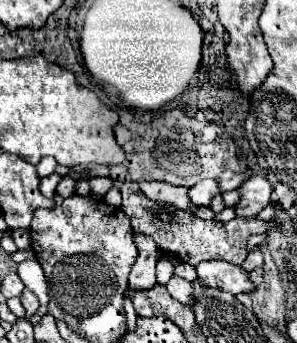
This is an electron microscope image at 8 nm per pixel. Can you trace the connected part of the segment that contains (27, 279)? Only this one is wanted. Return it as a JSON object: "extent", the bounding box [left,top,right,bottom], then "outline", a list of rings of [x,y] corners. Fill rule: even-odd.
{"extent":[17,259,49,326],"outline":[[[29,259],[29,261],[19,263],[17,275],[21,277],[23,285],[25,285],[29,291],[33,291],[40,301],[39,311],[37,311],[30,321],[31,324],[35,326],[39,323],[41,317],[47,313],[47,305],[49,303],[47,283],[45,283],[45,277],[43,277],[43,267],[41,267],[35,259]]]}

